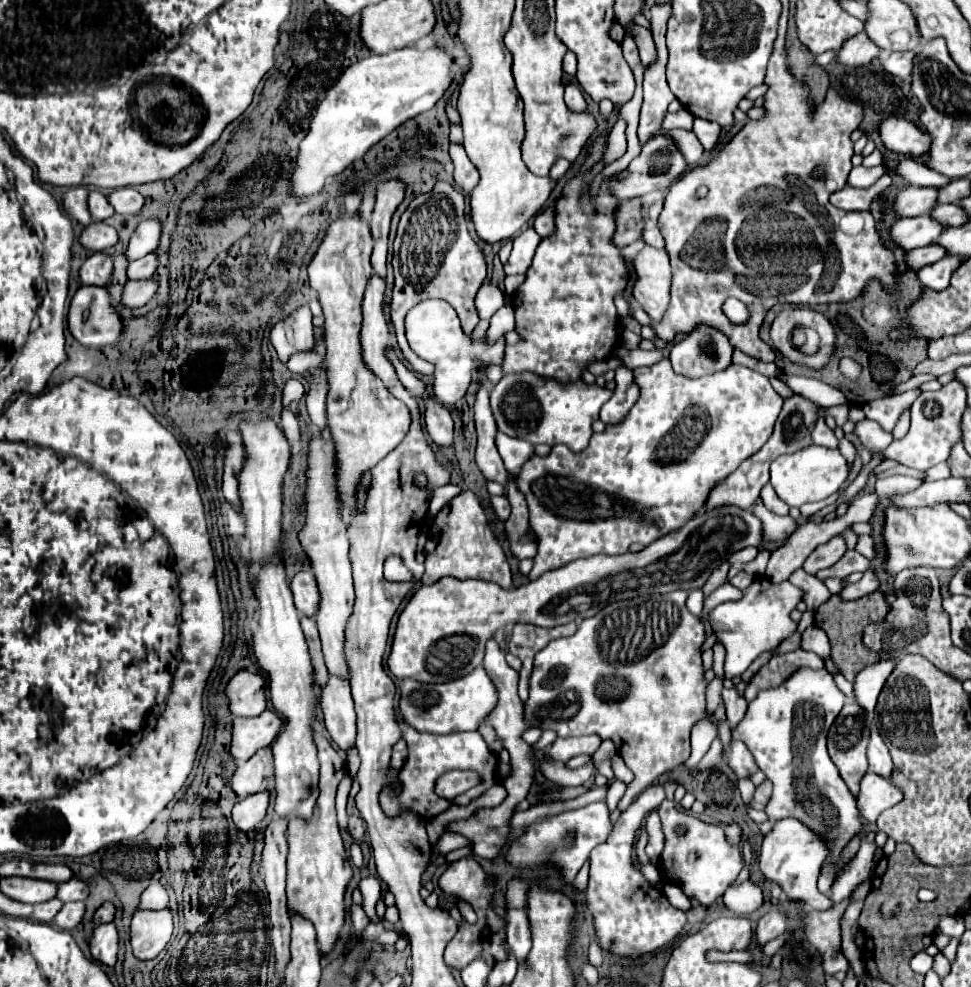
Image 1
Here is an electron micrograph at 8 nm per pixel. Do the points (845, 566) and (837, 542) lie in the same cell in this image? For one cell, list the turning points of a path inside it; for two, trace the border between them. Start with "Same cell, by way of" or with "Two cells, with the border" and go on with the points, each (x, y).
Two cells, with the border (816, 575), (821, 569), (835, 565), (848, 549)

